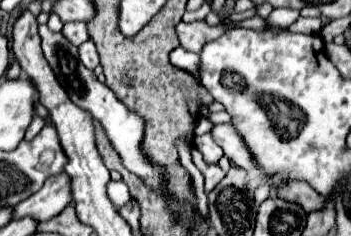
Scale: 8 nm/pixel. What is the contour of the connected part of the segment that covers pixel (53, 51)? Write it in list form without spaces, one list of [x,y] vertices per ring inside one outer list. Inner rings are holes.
[[[47,25],[39,27],[39,35],[41,35],[41,43],[43,43],[43,53],[47,63],[51,65],[55,77],[59,79],[59,83],[63,85],[63,89],[69,93],[71,101],[81,107],[81,109],[89,109],[89,113],[101,121],[103,129],[107,131],[107,137],[111,141],[111,145],[117,149],[117,153],[123,159],[123,165],[135,173],[141,175],[145,179],[145,183],[153,189],[161,189],[163,183],[163,171],[155,165],[151,165],[143,151],[141,151],[141,141],[143,141],[143,119],[137,113],[131,113],[117,97],[115,93],[105,85],[99,83],[97,75],[93,71],[89,71],[87,67],[83,67],[83,63],[79,61],[79,51],[75,45],[71,45],[67,41],[67,37],[63,37],[63,33],[53,33]]]

